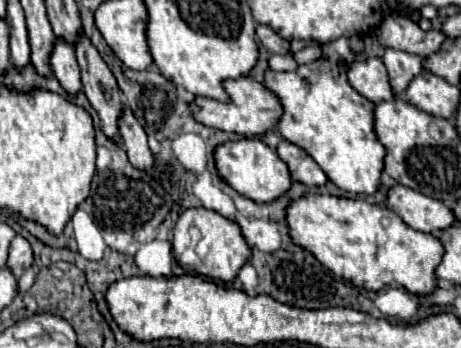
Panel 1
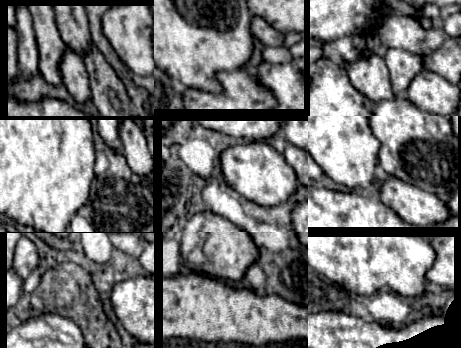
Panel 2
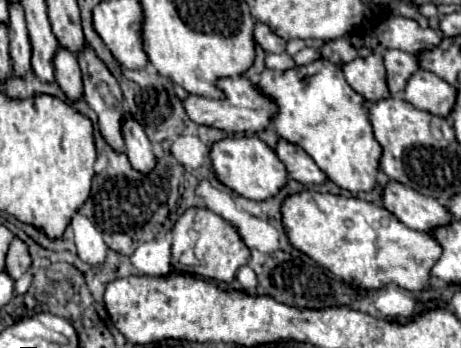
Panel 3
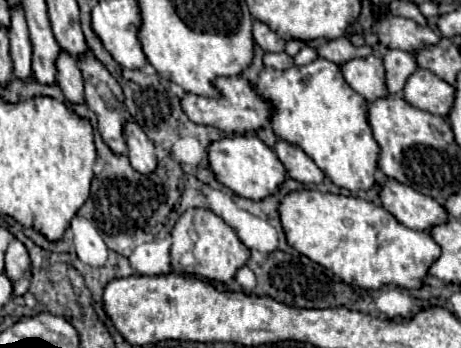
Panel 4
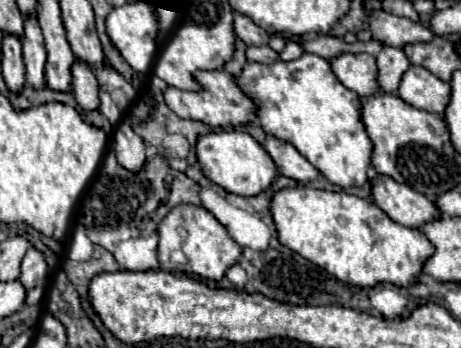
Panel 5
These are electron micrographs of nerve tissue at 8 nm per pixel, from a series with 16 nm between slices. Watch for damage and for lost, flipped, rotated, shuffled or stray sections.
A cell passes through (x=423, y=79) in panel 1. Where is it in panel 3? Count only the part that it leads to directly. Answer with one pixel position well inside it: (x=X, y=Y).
(x=429, y=93)

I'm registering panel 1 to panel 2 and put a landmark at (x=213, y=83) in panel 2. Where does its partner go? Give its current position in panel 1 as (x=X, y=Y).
(x=217, y=90)

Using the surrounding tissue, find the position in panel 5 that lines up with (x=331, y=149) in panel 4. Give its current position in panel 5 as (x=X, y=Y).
(x=325, y=147)

